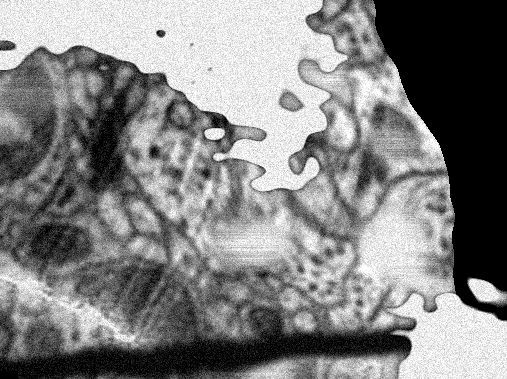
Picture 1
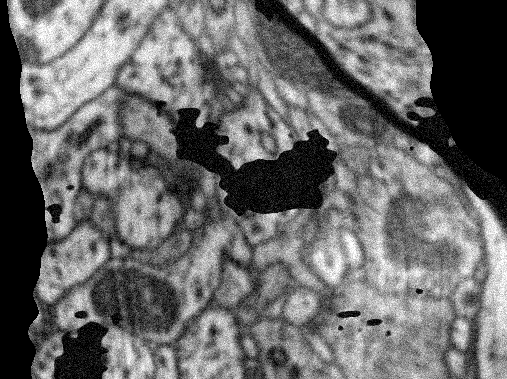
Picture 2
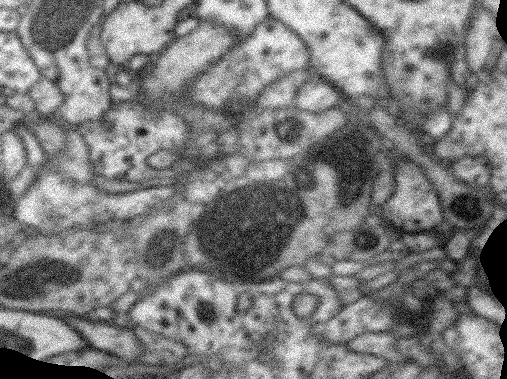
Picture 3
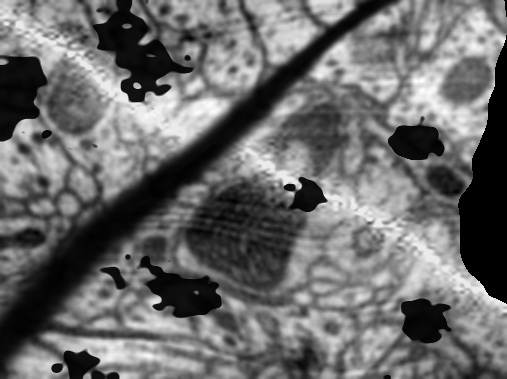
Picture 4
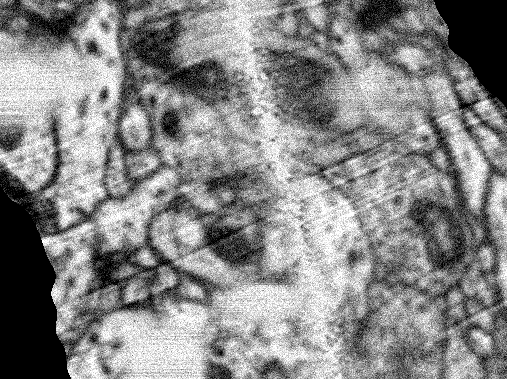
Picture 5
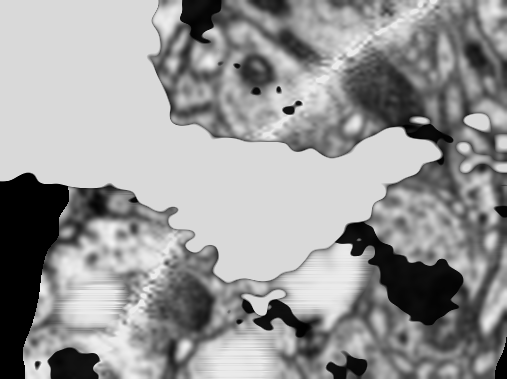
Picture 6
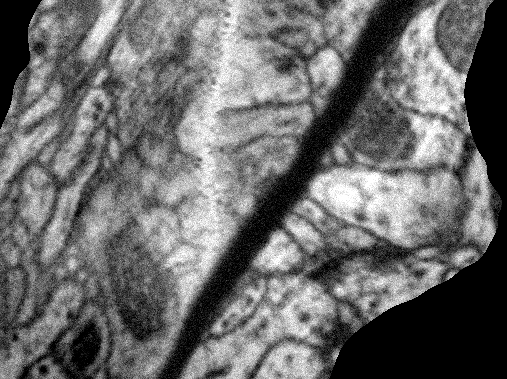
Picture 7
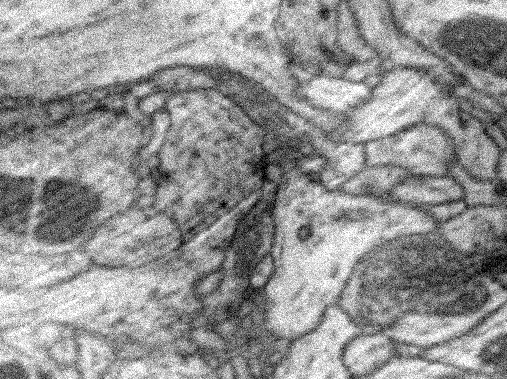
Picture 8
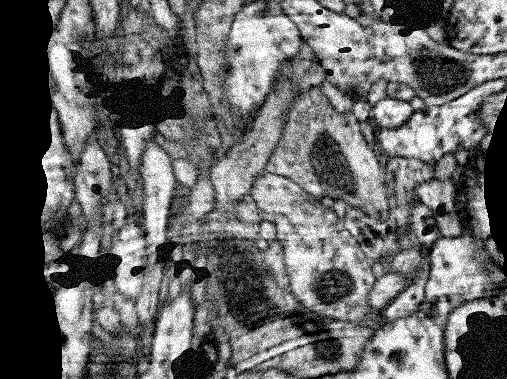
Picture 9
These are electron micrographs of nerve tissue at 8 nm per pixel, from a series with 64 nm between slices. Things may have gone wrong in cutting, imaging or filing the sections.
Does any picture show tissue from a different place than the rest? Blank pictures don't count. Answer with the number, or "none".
8

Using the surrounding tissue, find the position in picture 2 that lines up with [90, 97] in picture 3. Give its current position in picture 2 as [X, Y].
[222, 235]

